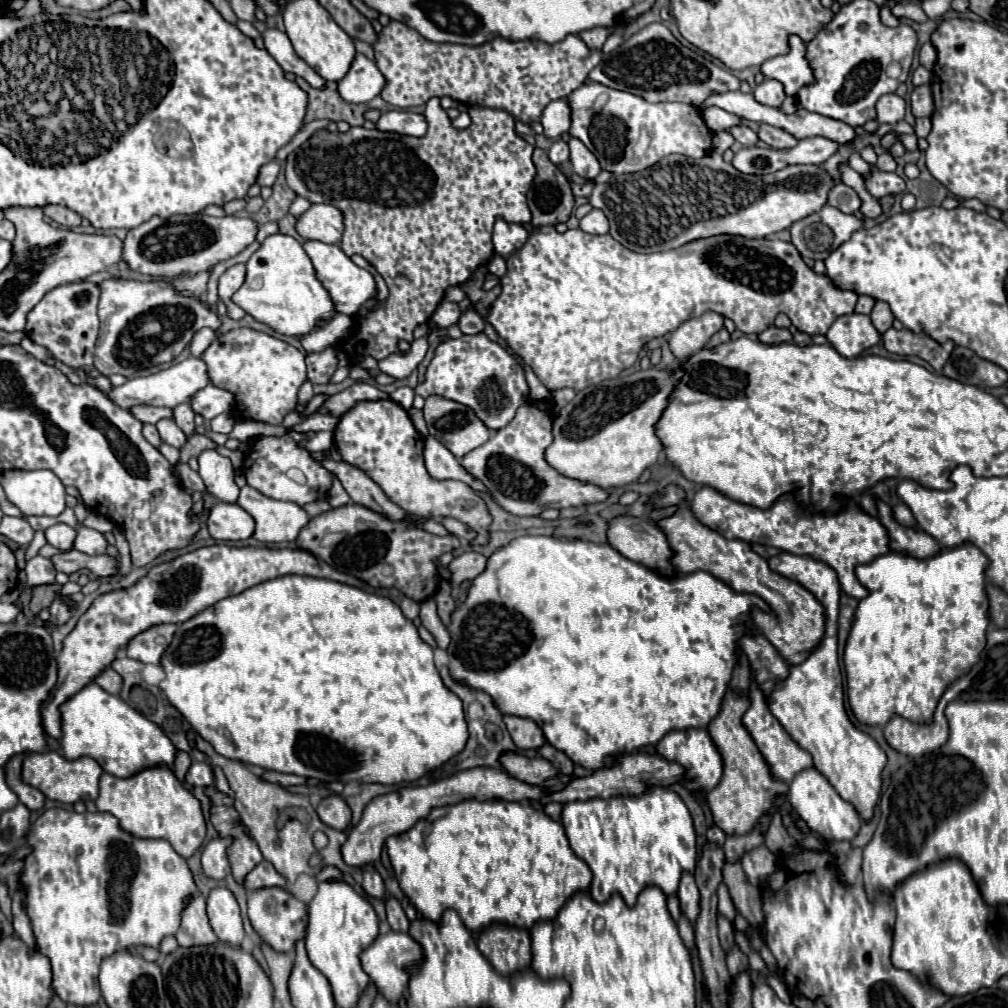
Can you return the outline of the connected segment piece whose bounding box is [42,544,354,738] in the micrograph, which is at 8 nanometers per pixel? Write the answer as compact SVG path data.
M216 544L210 548L198 548L194 552L182 554L172 562L154 566L138 584L114 590L98 596L86 614L80 616L76 628L66 636L64 648L58 656L58 684L52 690L50 700L42 706L42 726L52 738L62 736L62 712L60 706L78 694L86 684L94 682L116 658L128 642L158 624L180 624L200 614L202 610L214 606L222 598L240 594L260 582L286 576L316 576L328 578L344 584L354 584L344 572L334 570L314 554L300 548L234 548Z

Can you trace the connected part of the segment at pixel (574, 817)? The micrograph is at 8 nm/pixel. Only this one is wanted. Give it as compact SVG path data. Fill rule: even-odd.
M650 788L642 796L614 796L608 800L576 800L564 804L562 824L570 848L582 858L594 878L590 896L606 902L614 892L634 906L646 886L658 886L664 894L674 894L684 870L694 870L698 862L696 832L682 798L670 788Z

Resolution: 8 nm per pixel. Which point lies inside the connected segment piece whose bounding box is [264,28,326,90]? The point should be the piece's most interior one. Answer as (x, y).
(276, 42)

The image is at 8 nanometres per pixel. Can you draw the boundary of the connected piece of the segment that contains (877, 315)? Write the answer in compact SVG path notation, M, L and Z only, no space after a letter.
M880 300L876 302L870 318L872 318L874 328L876 328L880 334L884 334L888 328L892 328L892 322L894 322L894 314L892 314L890 306L886 306L886 302L880 302Z

